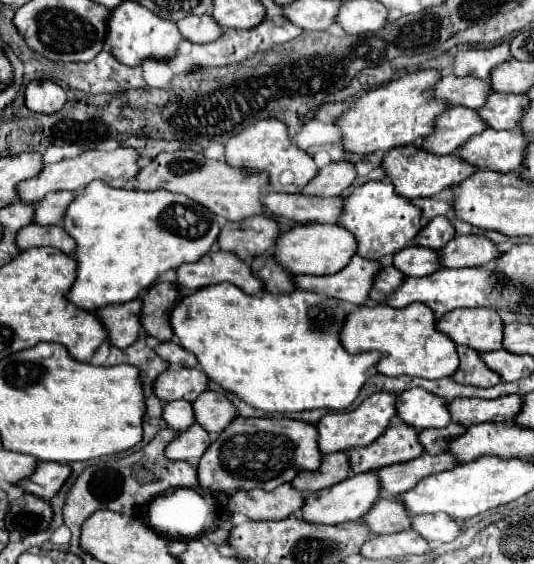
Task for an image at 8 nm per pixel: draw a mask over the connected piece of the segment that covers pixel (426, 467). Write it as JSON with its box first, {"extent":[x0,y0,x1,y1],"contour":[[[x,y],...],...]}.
{"extent":[377,453,459,497],"contour":[[[423,453],[421,457],[417,457],[413,461],[383,467],[377,471],[379,479],[381,479],[381,495],[387,495],[387,497],[401,495],[405,491],[411,491],[421,479],[425,479],[433,473],[439,473],[439,471],[453,469],[457,465],[459,463],[451,453],[441,453],[435,457]]]}

